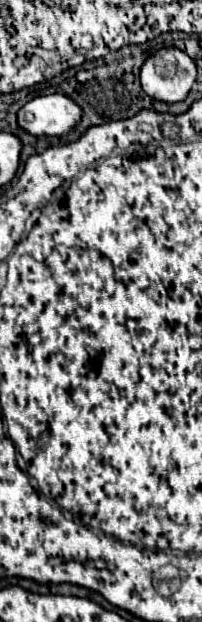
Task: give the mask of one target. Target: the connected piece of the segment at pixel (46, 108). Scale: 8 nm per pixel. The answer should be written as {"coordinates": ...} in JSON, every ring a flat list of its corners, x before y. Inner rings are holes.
{"coordinates":[[64,94,36,96,16,112,16,120,32,136,64,136,80,122,80,108]]}

